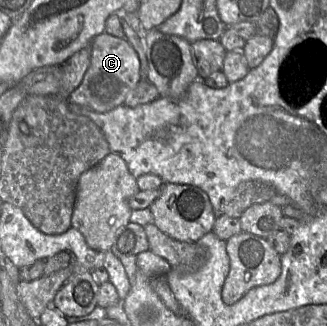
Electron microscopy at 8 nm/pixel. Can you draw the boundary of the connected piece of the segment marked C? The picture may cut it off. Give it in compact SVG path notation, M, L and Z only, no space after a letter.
M103 32L91 42L89 68L80 85L69 94L68 103L74 103L98 113L106 113L123 105L141 80L140 61L131 44L125 38L117 38Z

